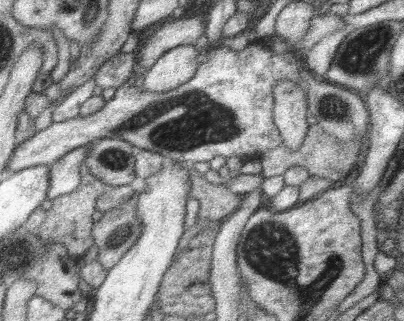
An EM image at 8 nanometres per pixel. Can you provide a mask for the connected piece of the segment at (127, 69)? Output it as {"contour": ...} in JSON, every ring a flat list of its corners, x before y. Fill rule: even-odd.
{"contour":[[117,52,115,56,111,56,95,74,95,84,99,88,119,88,121,84,125,84,137,64,137,56,131,54,123,54]]}

